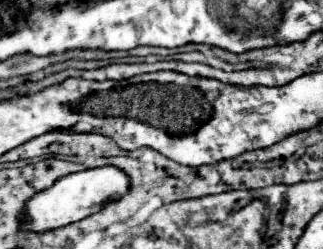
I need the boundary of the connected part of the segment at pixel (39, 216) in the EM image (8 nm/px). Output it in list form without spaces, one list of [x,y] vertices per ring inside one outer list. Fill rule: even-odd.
[[[108,165],[108,167],[70,173],[60,177],[52,187],[32,195],[24,203],[22,213],[18,215],[18,223],[22,231],[30,231],[30,233],[44,233],[50,229],[58,229],[100,211],[104,203],[110,203],[112,199],[120,199],[124,191],[128,191],[128,175],[116,167]]]

